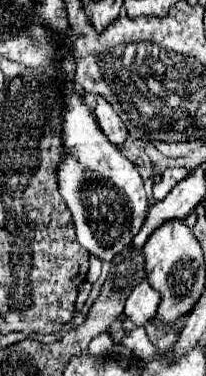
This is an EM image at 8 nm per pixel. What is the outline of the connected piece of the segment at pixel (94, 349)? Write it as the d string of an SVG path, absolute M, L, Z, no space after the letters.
M103 334L103 336L97 336L93 338L93 342L89 344L89 354L91 356L103 356L103 354L109 354L109 350L113 348L113 340L109 334Z

